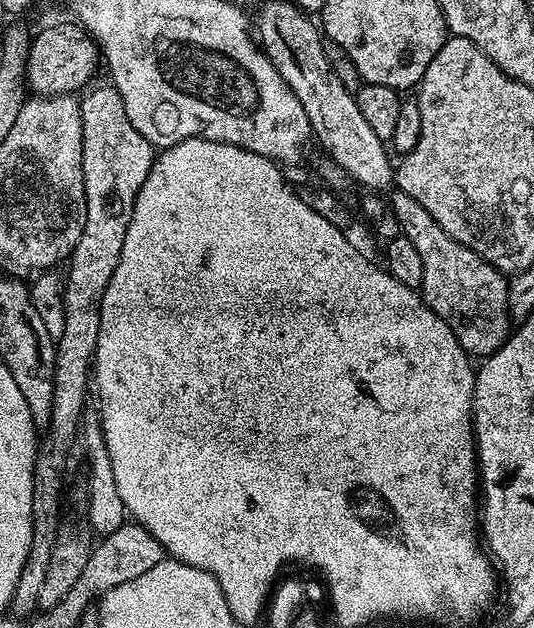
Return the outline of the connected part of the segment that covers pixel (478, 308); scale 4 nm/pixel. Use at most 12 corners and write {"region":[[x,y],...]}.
{"region":[[395,190],[422,298],[471,356],[512,331],[507,276]]}

